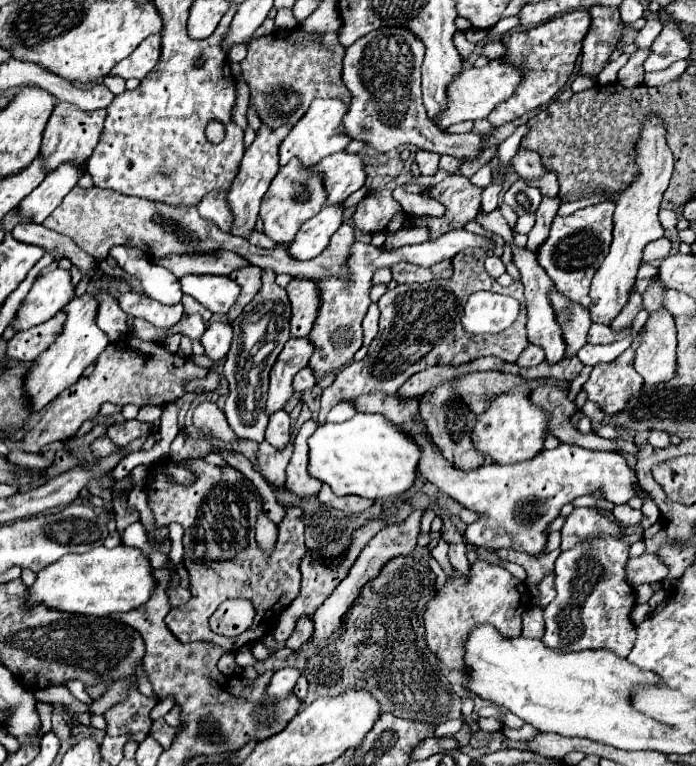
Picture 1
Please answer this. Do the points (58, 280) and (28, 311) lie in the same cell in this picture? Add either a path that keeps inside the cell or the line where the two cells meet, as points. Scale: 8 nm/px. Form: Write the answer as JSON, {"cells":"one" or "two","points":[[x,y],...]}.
{"cells":"one","points":[[42,309]]}

